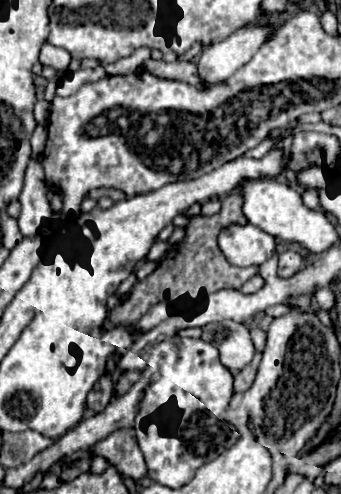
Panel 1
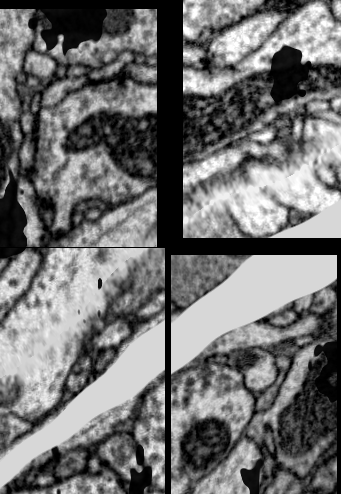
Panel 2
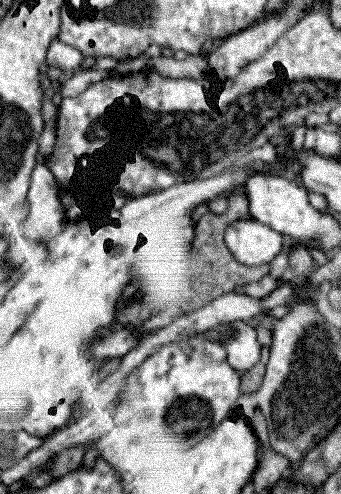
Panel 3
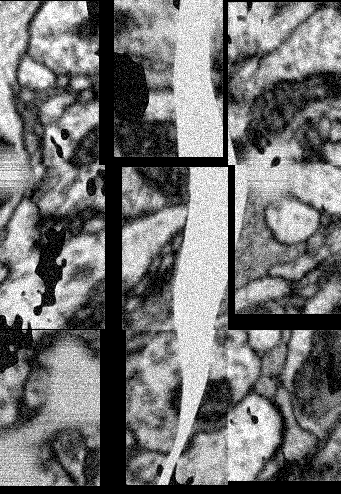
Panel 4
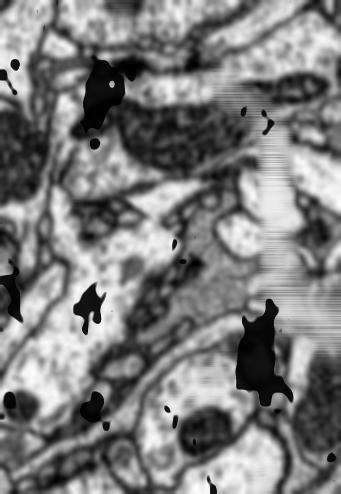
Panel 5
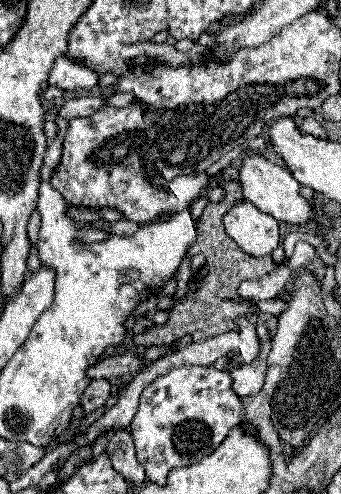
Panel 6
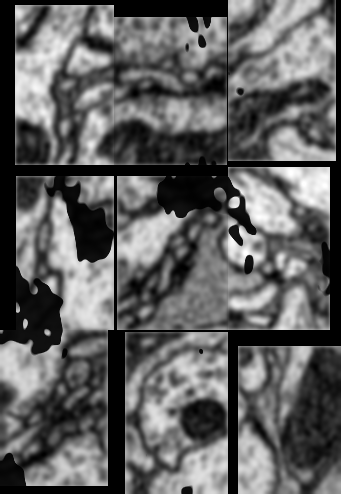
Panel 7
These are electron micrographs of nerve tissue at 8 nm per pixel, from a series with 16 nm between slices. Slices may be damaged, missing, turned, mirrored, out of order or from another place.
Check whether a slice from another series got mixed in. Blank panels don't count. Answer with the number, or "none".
none

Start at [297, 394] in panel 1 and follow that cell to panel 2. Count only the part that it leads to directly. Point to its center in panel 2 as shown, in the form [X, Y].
[314, 399]

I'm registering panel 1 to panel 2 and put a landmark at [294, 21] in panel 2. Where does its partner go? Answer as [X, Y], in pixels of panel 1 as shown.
[285, 33]

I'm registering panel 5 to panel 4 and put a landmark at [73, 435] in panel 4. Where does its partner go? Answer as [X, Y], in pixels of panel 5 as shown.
[125, 444]

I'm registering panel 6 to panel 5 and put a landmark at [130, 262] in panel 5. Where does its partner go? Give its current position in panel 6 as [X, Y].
[126, 270]

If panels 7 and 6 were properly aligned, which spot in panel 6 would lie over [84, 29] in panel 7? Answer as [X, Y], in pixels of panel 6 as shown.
[66, 45]

